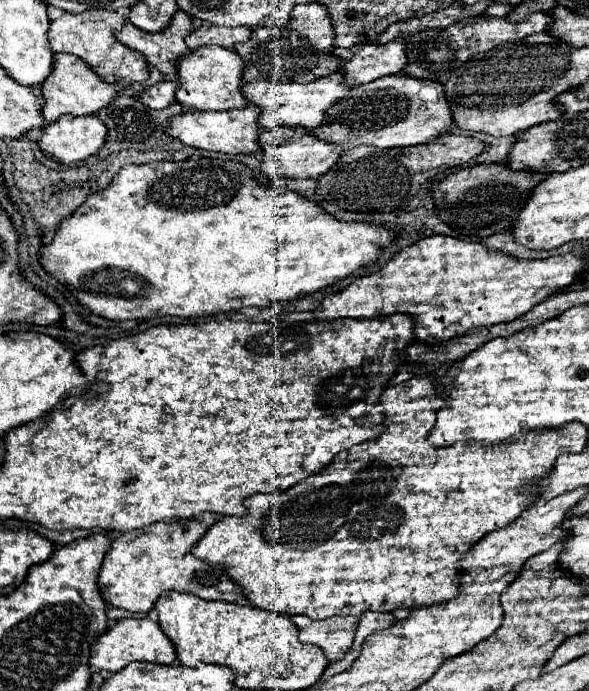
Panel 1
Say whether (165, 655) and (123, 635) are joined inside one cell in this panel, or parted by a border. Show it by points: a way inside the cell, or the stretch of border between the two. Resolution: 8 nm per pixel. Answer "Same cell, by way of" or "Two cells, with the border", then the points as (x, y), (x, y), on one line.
Same cell, by way of (153, 644)

